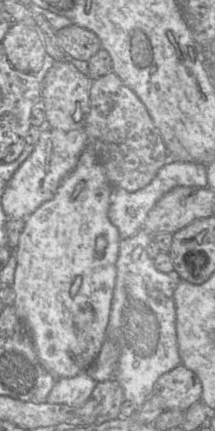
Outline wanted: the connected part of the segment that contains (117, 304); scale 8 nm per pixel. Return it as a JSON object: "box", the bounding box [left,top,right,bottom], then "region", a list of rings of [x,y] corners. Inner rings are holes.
{"box":[106,229,182,407],"region":[[[142,229],[129,238],[121,238],[116,262],[116,281],[106,329],[106,337],[114,341],[120,350],[114,379],[119,382],[123,389],[124,400],[132,402],[136,407],[140,407],[153,393],[154,385],[162,374],[182,364],[178,350],[176,307],[173,298],[174,290],[181,278],[174,270],[169,273],[163,273],[155,268],[154,259],[150,258],[146,251],[146,247],[152,239],[153,235]],[[136,247],[142,247],[142,252],[139,259],[133,261],[132,251]]]}

